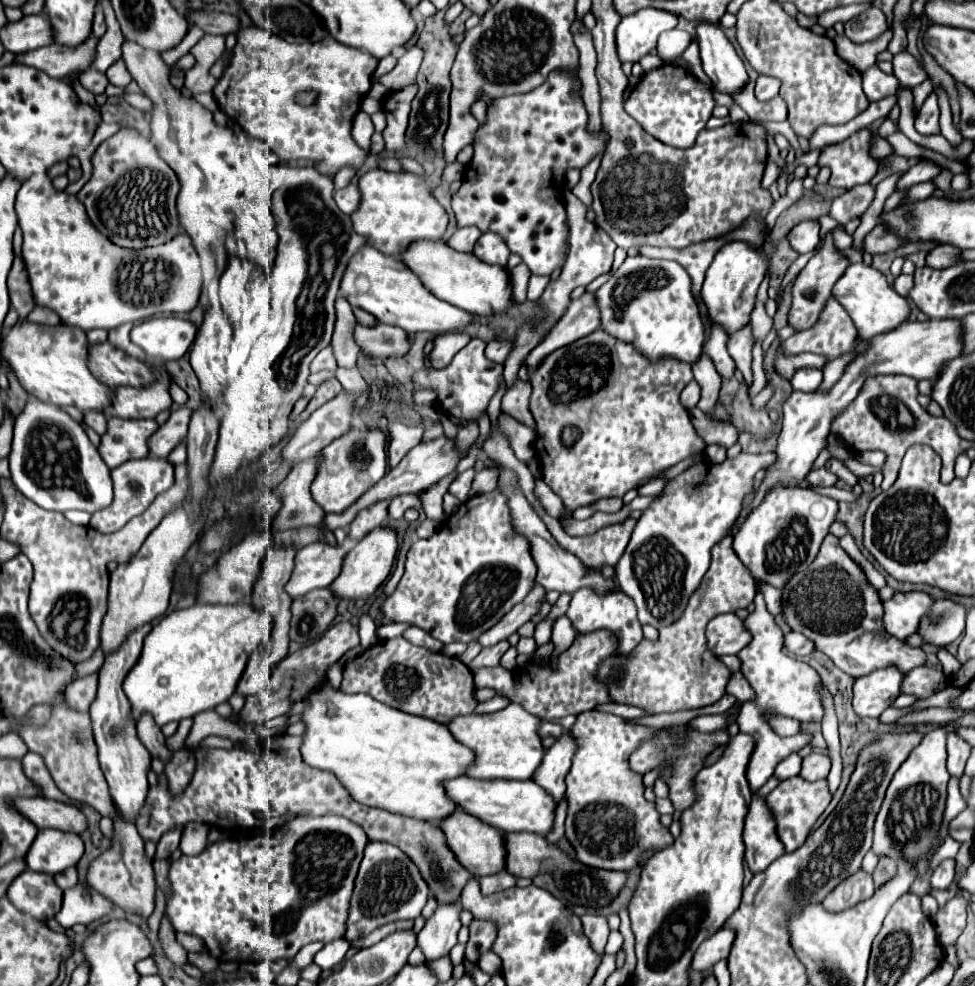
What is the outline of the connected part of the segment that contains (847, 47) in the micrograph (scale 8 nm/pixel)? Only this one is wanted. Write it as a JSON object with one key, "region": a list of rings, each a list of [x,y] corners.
{"region":[[[886,30],[882,36],[878,36],[876,40],[872,42],[866,42],[866,44],[854,44],[852,40],[848,40],[844,34],[838,34],[834,38],[834,44],[836,44],[836,52],[848,60],[848,64],[852,64],[854,68],[858,68],[860,72],[864,72],[866,68],[874,66],[876,64],[876,54],[886,50],[888,42],[892,38],[892,30]]]}

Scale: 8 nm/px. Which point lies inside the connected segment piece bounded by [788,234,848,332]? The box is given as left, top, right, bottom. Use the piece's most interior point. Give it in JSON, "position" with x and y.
{"position":[811,290]}

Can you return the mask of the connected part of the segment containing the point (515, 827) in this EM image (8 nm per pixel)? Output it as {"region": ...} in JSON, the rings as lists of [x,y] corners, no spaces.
{"region":[[[458,776],[444,782],[448,798],[464,812],[476,816],[488,826],[502,832],[536,832],[548,834],[554,822],[556,804],[544,788],[532,780],[476,780],[468,776]]]}

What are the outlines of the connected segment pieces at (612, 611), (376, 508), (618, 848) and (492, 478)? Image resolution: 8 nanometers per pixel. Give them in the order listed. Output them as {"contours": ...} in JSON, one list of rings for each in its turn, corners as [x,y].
{"contours":[[[[576,592],[566,616],[570,618],[578,634],[590,634],[596,630],[612,632],[618,642],[618,652],[626,656],[636,648],[636,642],[642,640],[642,626],[636,616],[636,604],[632,604],[632,598],[624,596],[624,592],[612,592],[612,596],[592,596],[592,592]]],[[[380,500],[380,502],[376,502],[376,504],[372,504],[372,506],[360,510],[360,512],[356,514],[354,522],[350,524],[348,536],[350,536],[352,540],[360,540],[360,538],[364,538],[372,528],[380,526],[380,524],[386,520],[386,516],[388,516],[388,504],[390,504],[388,500]]],[[[596,710],[582,712],[570,728],[576,742],[572,768],[566,776],[566,838],[576,850],[576,860],[590,868],[630,870],[648,848],[662,850],[672,844],[668,828],[660,824],[660,814],[652,802],[644,800],[642,776],[628,768],[628,756],[642,740],[656,734],[656,728],[636,726],[614,714]]],[[[487,467],[482,468],[480,472],[476,472],[476,478],[472,482],[472,490],[470,490],[470,496],[476,496],[480,492],[490,492],[492,488],[497,487],[498,470]]]]}

